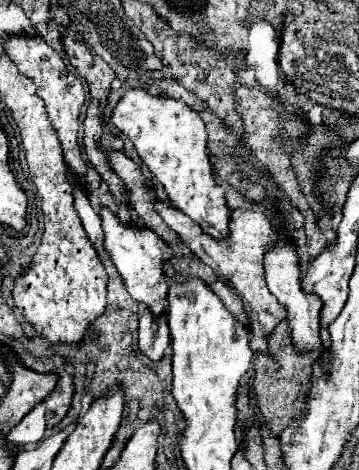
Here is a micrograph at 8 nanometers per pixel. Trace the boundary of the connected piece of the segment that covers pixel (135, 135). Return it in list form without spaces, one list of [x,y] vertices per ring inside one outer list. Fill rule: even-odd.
[[[130,90],[112,112],[114,126],[126,134],[142,162],[164,186],[172,204],[190,216],[208,236],[222,240],[228,236],[230,208],[224,198],[224,190],[216,184],[210,156],[208,156],[208,132],[202,118],[190,110],[182,100],[164,96],[152,96],[146,90]]]

